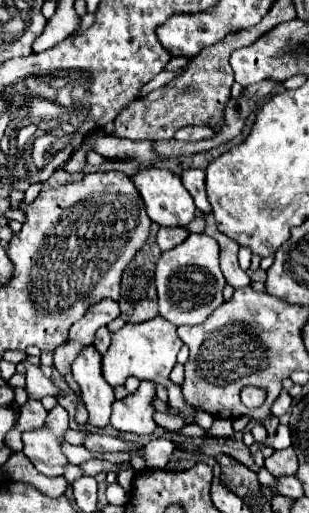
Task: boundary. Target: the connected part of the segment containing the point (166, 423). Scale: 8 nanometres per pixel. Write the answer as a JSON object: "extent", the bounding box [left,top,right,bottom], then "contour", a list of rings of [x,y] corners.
{"extent":[155,411,185,431],"contour":[[[155,411],[155,423],[167,431],[177,431],[181,429],[185,423],[181,417],[175,417],[175,415],[167,415],[167,413],[161,413],[161,411]]]}

